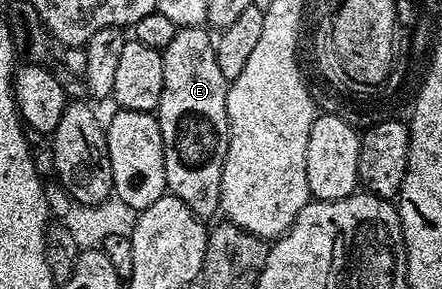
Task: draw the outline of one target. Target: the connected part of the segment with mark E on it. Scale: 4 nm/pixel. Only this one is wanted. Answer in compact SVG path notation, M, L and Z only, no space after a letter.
M204 27L199 28L178 28L175 38L171 38L171 46L167 46L161 52L163 58L163 94L159 98L159 106L155 113L159 122L159 130L163 134L163 158L165 159L165 186L175 198L179 198L188 206L196 216L208 218L208 216L218 215L221 207L221 183L223 182L223 162L227 158L229 149L229 119L227 118L227 94L229 93L230 81L223 78L223 73L219 71L217 61L217 50L214 37L205 33Z

